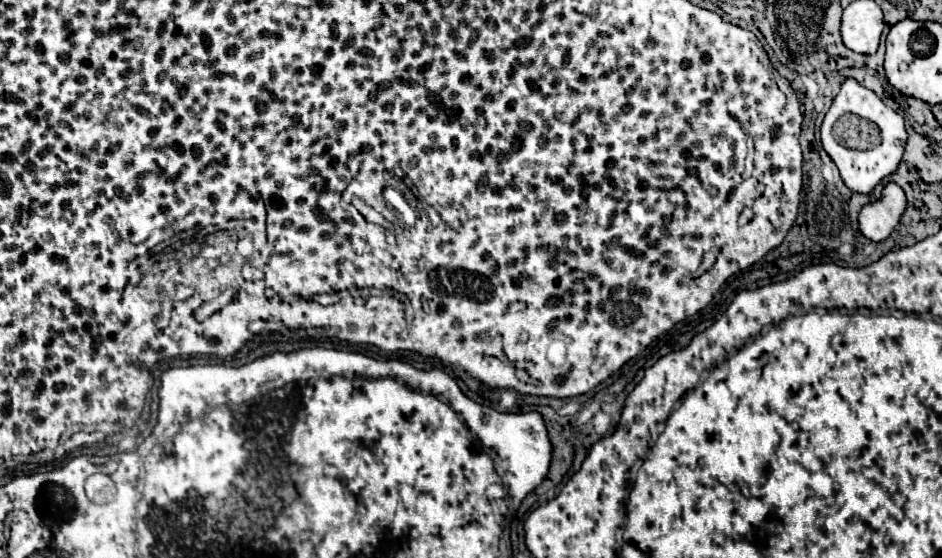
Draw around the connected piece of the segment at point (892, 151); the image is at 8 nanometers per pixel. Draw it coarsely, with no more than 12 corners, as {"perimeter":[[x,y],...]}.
{"perimeter":[[842,83],[822,121],[846,187],[870,195],[900,165],[904,119]]}

